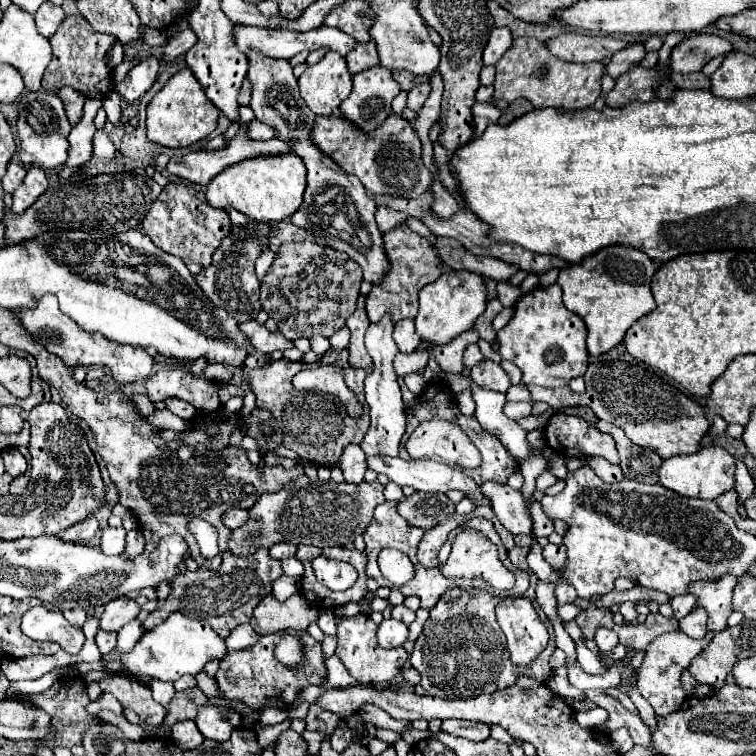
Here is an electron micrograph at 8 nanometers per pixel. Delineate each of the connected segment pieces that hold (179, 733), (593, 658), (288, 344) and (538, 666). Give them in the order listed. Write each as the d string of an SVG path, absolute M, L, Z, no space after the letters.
M191 719L185 721L177 721L173 725L173 741L179 749L195 749L199 743L203 743L203 735L199 733L197 725Z
M577 643L577 661L581 665L581 669L589 675L603 675L607 671L607 667L599 661L599 657L595 653L591 653L585 643Z
M247 321L241 325L245 335L255 343L255 353L271 353L271 351L287 351L293 347L293 341L285 339L279 331L269 331L265 325L257 321Z
M537 609L537 614L540 619L543 619L543 622L546 624L547 629L550 634L550 640L545 647L545 651L531 663L531 667L527 667L527 675L531 675L533 679L539 679L539 681L547 681L549 679L549 675L551 675L551 667L549 667L549 655L553 653L553 649L556 649L555 641L554 641L554 630L552 625L549 623L547 619L547 615L541 611L541 609Z

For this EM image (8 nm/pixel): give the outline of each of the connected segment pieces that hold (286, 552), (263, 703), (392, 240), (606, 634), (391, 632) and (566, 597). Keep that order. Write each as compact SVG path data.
M277 543L269 549L269 555L273 559L282 560L287 557L292 557L296 554L297 547L295 545L289 545L289 543Z
M293 631L293 637L297 637L303 645L303 661L297 667L285 667L283 663L277 661L273 653L275 645L281 639L281 633L263 635L255 645L227 653L227 657L221 659L221 667L215 675L219 693L225 699L241 699L251 707L287 709L301 689L305 689L307 685L321 685L327 675L321 645L307 631Z
M397 225L395 229L383 233L383 247L387 253L389 263L389 271L383 277L381 285L373 285L373 289L367 295L367 317L371 323L377 323L379 319L383 319L385 315L391 315L391 321L397 323L399 319L413 319L417 315L417 293L421 291L421 287L425 287L427 283L435 281L443 269L439 263L439 257L435 255L435 249L431 247L431 243L427 239L423 239L421 235L413 233L409 227L405 225Z
M599 629L599 631L595 633L595 643L597 643L597 647L599 647L599 653L605 657L605 655L609 655L609 653L615 649L615 645L617 645L617 635L615 635L615 631L611 631L611 629Z
M385 619L377 627L377 639L379 639L379 645L385 647L385 649L401 647L409 639L409 627L403 621Z
M559 576L559 582L555 589L555 596L559 605L563 603L573 603L575 597L578 597L576 590L572 585L568 584L562 577Z

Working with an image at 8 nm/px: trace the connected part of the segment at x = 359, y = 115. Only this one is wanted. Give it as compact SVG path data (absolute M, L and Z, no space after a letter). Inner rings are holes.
M377 65L353 77L353 91L341 103L339 111L363 131L373 131L391 115L391 101L399 95L401 87L393 79L389 67Z

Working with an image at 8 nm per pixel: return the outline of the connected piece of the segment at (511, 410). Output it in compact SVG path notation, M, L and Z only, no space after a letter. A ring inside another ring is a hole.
M507 402L504 407L504 413L510 419L521 419L531 413L531 402Z

